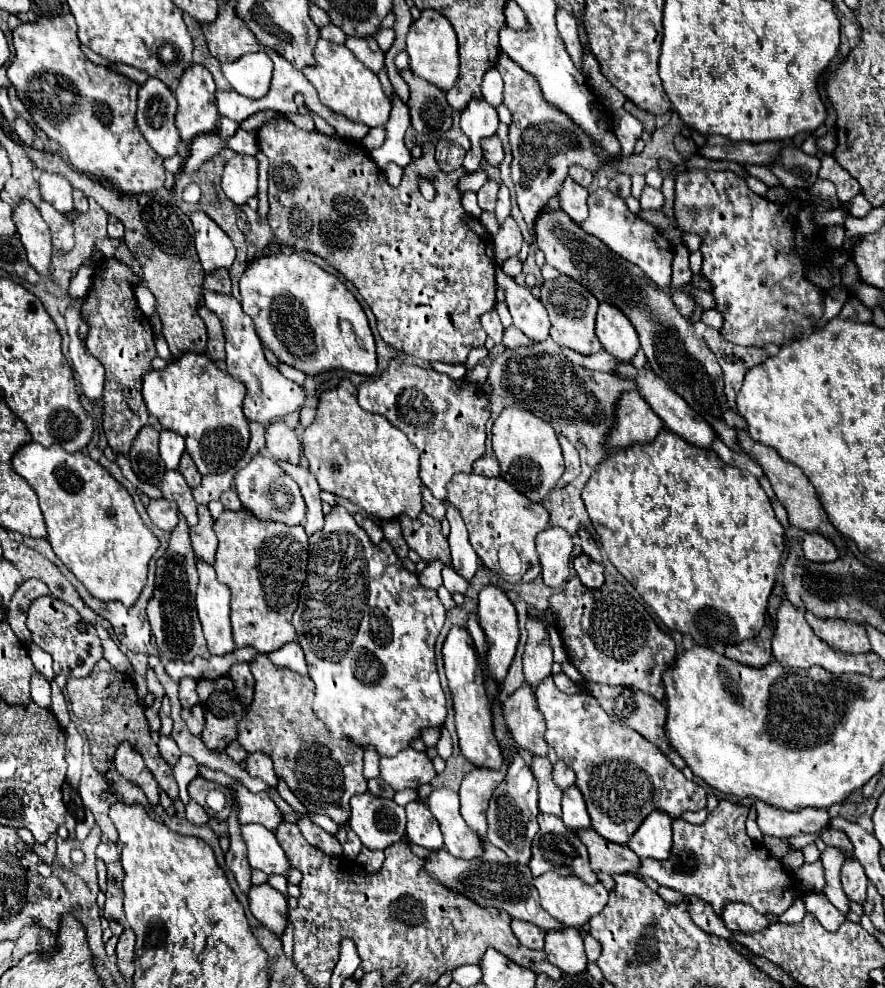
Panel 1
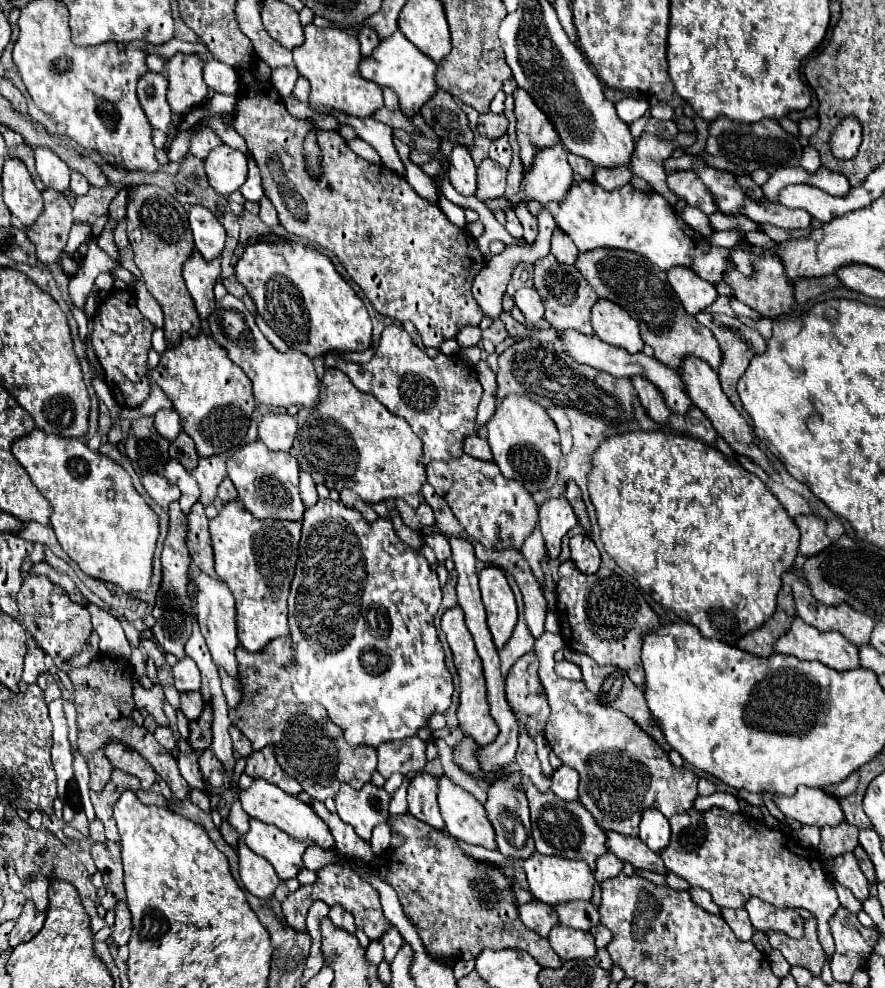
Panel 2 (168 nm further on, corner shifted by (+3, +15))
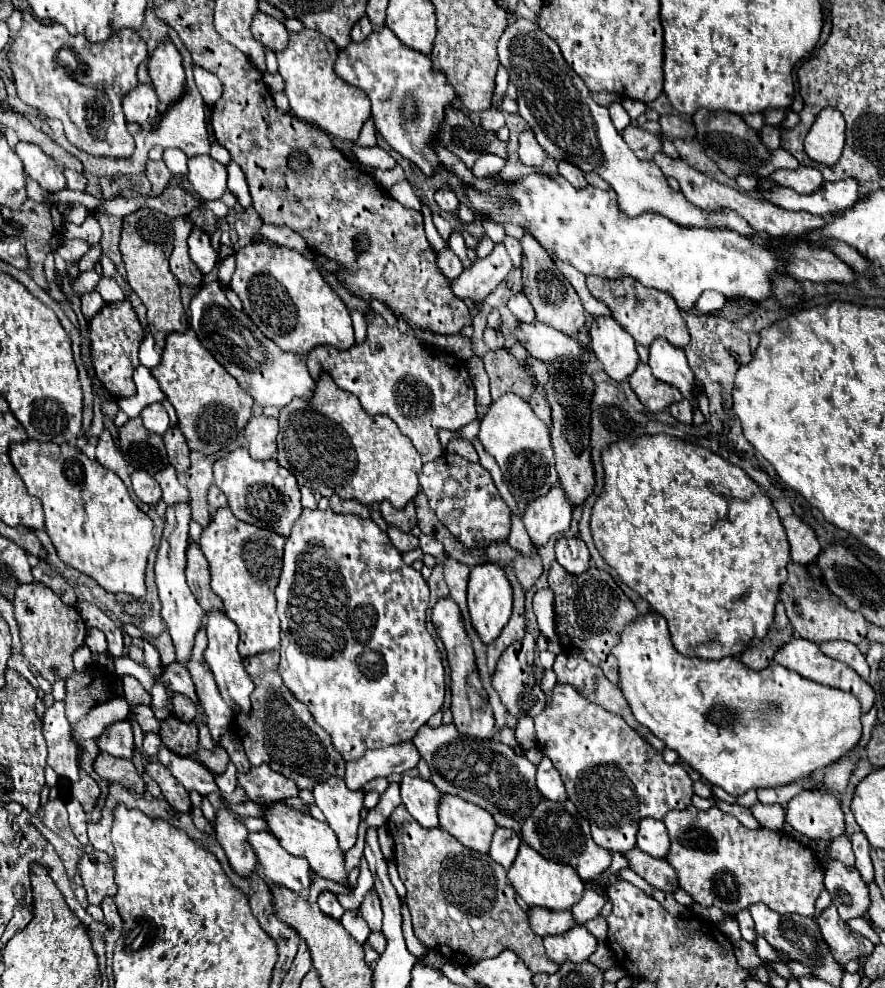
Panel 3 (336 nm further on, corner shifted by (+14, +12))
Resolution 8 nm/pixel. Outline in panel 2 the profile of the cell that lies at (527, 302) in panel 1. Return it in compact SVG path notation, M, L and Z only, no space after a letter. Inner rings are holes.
M518 288L514 294L514 304L526 318L526 324L538 324L544 316L544 304L536 288Z

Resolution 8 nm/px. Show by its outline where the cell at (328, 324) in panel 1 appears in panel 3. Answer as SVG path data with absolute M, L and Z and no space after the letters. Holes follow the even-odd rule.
M249 243L237 253L237 269L231 277L231 289L243 301L243 311L253 323L275 341L283 351L307 355L317 345L349 349L355 343L349 309L329 287L315 263L295 249Z

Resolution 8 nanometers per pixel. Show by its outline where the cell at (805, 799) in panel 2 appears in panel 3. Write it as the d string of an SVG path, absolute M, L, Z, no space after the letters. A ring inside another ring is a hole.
M811 789L795 795L785 805L787 823L811 839L835 839L845 833L841 801L823 789Z

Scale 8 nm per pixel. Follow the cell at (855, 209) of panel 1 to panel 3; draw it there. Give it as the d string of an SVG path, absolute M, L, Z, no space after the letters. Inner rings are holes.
M799 167L795 171L775 171L773 175L769 175L769 179L773 179L775 183L783 185L783 187L789 187L801 195L805 193L813 193L817 187L821 187L823 183L823 177L821 177L821 171L815 169L815 167Z

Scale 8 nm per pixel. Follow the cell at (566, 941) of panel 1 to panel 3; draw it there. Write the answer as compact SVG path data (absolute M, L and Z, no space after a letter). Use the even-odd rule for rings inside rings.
M577 925L561 935L543 937L543 943L547 957L559 965L565 961L581 963L597 949L597 939L583 925Z

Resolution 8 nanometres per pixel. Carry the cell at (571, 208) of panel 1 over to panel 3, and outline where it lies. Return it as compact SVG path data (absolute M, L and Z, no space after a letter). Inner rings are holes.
M523 129L519 133L519 157L525 165L541 165L547 159L547 153L537 143L533 131Z

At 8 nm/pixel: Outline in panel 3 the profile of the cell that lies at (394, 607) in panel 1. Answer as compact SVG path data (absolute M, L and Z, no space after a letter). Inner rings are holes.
M303 509L301 511L285 543L283 569L281 569L281 579L277 585L277 615L281 619L279 673L283 677L283 683L291 689L291 693L309 707L313 719L331 735L333 745L337 747L337 751L343 755L345 761L361 759L365 751L369 749L383 749L389 745L411 741L413 735L419 731L419 727L425 725L431 719L431 715L435 715L441 709L443 697L445 697L445 671L441 663L441 653L425 627L427 605L429 605L427 581L423 579L419 571L403 563L401 553L393 547L393 543L389 543L389 537L371 519L361 519L359 515L351 515L351 513L335 515L333 509L327 509L327 511Z

